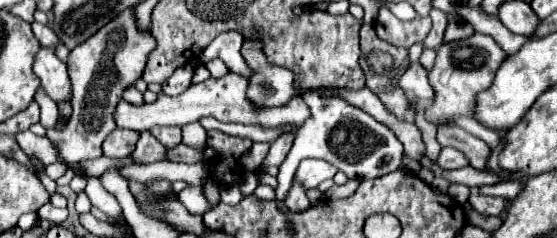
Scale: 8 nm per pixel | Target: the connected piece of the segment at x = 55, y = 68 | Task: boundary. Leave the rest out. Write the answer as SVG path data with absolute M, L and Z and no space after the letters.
M40 46L36 52L34 64L32 64L34 74L42 80L44 90L54 102L70 100L70 84L68 84L68 74L64 70L64 62L56 56L54 48Z

